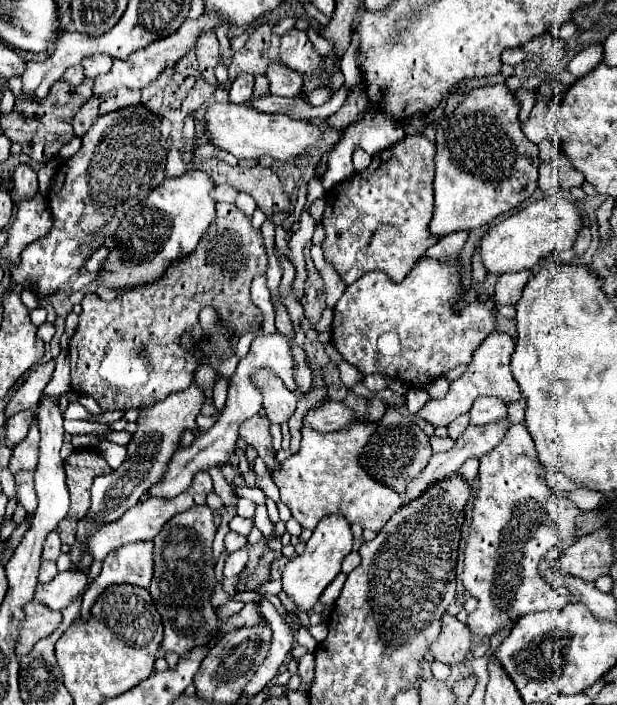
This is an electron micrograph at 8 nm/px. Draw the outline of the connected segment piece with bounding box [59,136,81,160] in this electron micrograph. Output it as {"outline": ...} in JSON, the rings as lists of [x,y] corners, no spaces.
{"outline":[[[73,136],[63,148],[61,148],[61,152],[59,152],[59,158],[63,158],[63,160],[67,160],[69,156],[73,156],[77,150],[79,150],[79,146],[81,146],[81,138],[77,138],[77,136]]]}

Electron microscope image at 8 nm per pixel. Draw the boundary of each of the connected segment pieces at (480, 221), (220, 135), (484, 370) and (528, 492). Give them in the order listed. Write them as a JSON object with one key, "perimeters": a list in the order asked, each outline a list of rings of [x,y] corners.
{"perimeters":[[[[505,84],[471,88],[465,100],[455,108],[453,114],[443,116],[437,122],[437,154],[435,154],[435,212],[429,224],[433,236],[447,236],[457,230],[475,230],[489,224],[493,218],[513,210],[527,200],[537,188],[539,150],[523,134],[519,124],[519,102],[515,92]]],[[[233,102],[213,104],[203,114],[205,122],[205,136],[207,140],[223,150],[233,154],[235,158],[259,158],[263,154],[273,156],[275,160],[295,160],[305,154],[311,146],[319,142],[319,130],[311,126],[311,122],[293,120],[285,114],[263,114],[249,106],[237,106]]],[[[493,332],[475,352],[473,352],[473,362],[467,366],[465,374],[461,378],[457,378],[455,382],[451,382],[451,388],[447,392],[447,396],[443,400],[429,400],[419,412],[417,416],[421,416],[423,420],[431,422],[433,426],[447,426],[449,422],[453,422],[457,416],[465,414],[471,410],[475,398],[479,396],[495,396],[499,400],[503,400],[505,404],[517,402],[521,398],[521,390],[515,382],[515,378],[511,376],[511,354],[515,348],[515,340],[505,334],[505,332]]],[[[515,424],[513,428],[509,428],[505,440],[501,440],[501,444],[497,444],[497,448],[489,452],[489,456],[485,454],[479,460],[479,488],[473,500],[473,516],[465,546],[465,568],[461,574],[463,586],[473,598],[479,600],[477,610],[471,612],[467,618],[467,624],[473,636],[477,638],[487,638],[491,634],[501,632],[513,618],[521,618],[537,610],[559,610],[567,604],[567,598],[559,596],[553,586],[537,574],[537,568],[551,548],[559,544],[569,548],[577,542],[577,538],[573,538],[573,530],[575,516],[579,516],[581,510],[571,500],[557,498],[555,494],[551,494],[551,488],[543,482],[543,474],[545,470],[537,462],[535,444],[525,424]]]]}

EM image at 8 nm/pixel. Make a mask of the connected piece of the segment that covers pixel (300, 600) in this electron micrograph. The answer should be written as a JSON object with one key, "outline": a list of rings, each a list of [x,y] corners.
{"outline":[[[333,514],[325,516],[325,520],[319,520],[317,528],[313,530],[313,536],[305,546],[305,552],[287,562],[283,570],[283,590],[297,602],[301,612],[309,612],[319,602],[323,590],[341,572],[341,562],[351,552],[351,546],[353,546],[351,524],[343,516]]]}

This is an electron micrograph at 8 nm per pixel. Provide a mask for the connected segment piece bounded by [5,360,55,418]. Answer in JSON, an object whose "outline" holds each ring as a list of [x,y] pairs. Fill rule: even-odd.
{"outline":[[[49,360],[47,364],[39,364],[27,378],[27,382],[13,394],[5,408],[5,416],[9,418],[11,414],[19,410],[33,410],[33,406],[39,404],[39,398],[43,394],[43,388],[51,380],[55,370],[55,360]]]}

